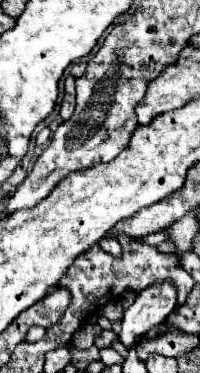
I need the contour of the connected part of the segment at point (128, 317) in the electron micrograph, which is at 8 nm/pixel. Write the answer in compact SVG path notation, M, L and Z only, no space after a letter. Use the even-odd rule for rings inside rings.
M171 281L145 287L123 315L119 341L125 347L131 347L135 341L141 339L141 333L147 333L151 327L165 321L167 315L175 309L175 303L177 287Z

